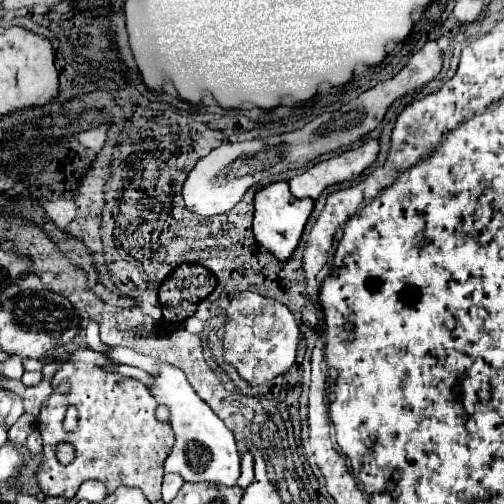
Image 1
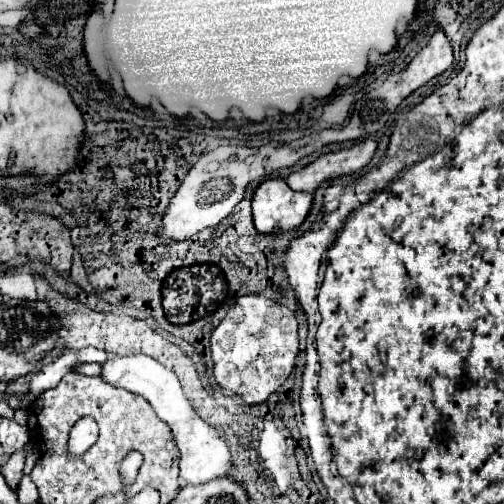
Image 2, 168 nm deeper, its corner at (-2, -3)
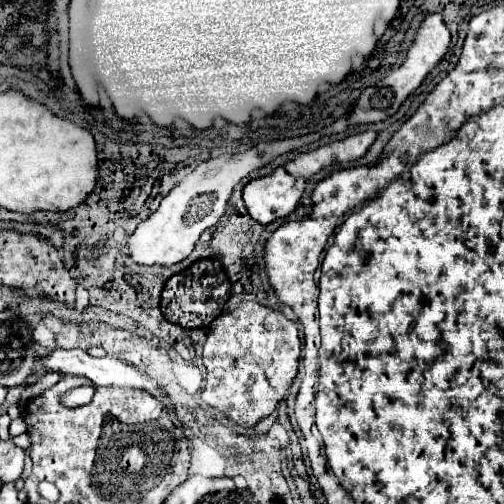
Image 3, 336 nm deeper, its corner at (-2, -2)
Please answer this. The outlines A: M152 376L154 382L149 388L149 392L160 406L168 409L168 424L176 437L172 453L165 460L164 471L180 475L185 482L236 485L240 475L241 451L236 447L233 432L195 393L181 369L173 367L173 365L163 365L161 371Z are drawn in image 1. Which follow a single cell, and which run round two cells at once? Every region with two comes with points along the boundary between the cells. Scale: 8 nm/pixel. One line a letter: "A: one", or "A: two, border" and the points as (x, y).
A: one

